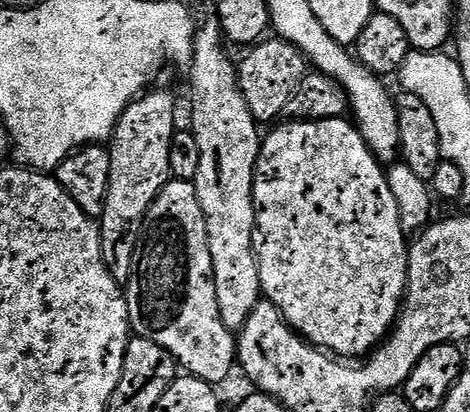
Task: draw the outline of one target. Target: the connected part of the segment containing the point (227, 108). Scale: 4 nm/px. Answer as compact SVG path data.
M212 19L212 21L206 22L205 25L201 24L197 28L196 44L193 46L192 64L190 66L190 72L192 72L192 124L190 124L190 130L196 136L198 148L201 152L201 162L198 166L198 173L194 184L198 191L198 203L202 207L202 215L206 219L206 231L208 232L208 242L210 243L210 259L212 260L212 278L214 279L214 287L218 295L218 311L222 315L222 323L226 323L228 329L239 331L243 329L246 321L250 319L250 313L254 311L254 307L262 299L260 272L258 271L258 263L256 262L256 208L252 202L252 188L254 187L254 179L256 178L256 164L258 163L258 155L260 154L260 146L262 144L262 133L256 130L259 129L258 123L254 119L254 115L250 111L250 107L240 90L240 74L237 62L235 60L231 61L228 58L224 45L226 46L226 38L219 20Z

